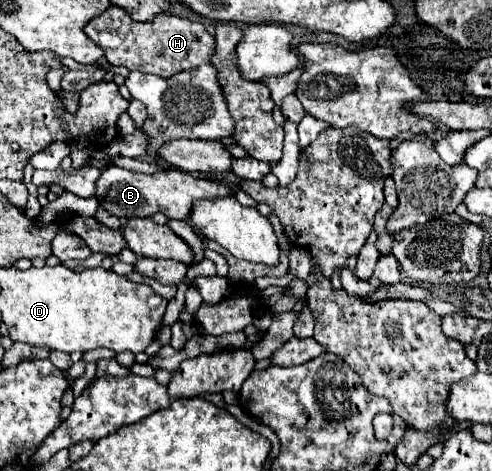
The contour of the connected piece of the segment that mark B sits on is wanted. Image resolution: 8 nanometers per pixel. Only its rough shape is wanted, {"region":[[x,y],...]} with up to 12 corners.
{"region":[[102,170],[98,204],[118,216],[188,220],[230,188],[180,170]]}

